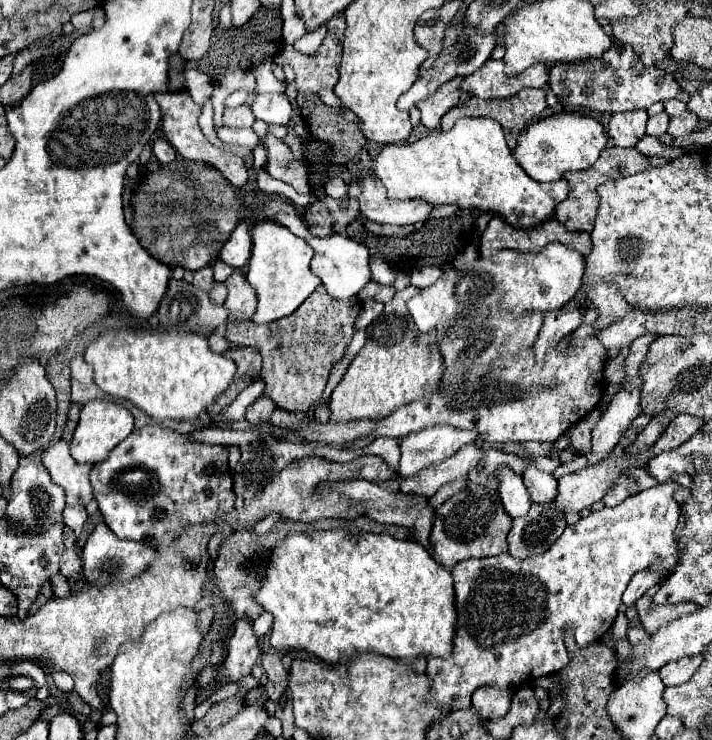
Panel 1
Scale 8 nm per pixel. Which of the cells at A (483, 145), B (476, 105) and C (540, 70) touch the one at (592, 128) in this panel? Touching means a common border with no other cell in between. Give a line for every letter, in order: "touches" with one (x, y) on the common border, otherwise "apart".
A: touches (529, 175)
B: touches (521, 133)
C: apart

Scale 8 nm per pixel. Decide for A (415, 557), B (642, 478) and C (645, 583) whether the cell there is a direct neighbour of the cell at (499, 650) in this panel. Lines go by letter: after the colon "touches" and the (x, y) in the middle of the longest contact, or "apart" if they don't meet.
A: touches (455, 622)
B: touches (631, 496)
C: touches (635, 575)

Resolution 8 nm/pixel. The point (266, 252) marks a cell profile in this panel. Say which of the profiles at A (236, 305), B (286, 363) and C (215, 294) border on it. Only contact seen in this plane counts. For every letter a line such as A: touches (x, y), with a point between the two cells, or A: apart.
A: touches (255, 294)
B: touches (304, 300)
C: apart

